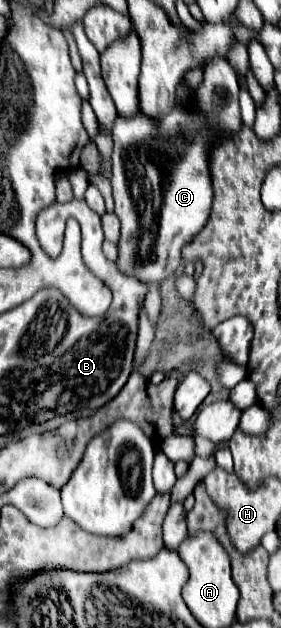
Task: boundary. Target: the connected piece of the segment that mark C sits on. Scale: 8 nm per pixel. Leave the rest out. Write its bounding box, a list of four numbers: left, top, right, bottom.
[111,60,241,282]

